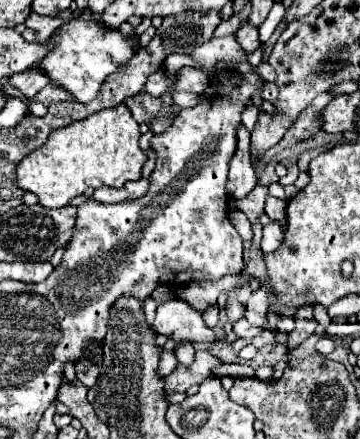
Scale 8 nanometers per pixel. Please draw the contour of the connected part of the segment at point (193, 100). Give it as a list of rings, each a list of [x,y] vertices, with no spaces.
[[[174,91],[173,100],[180,108],[190,108],[197,104],[199,95],[186,91]]]

